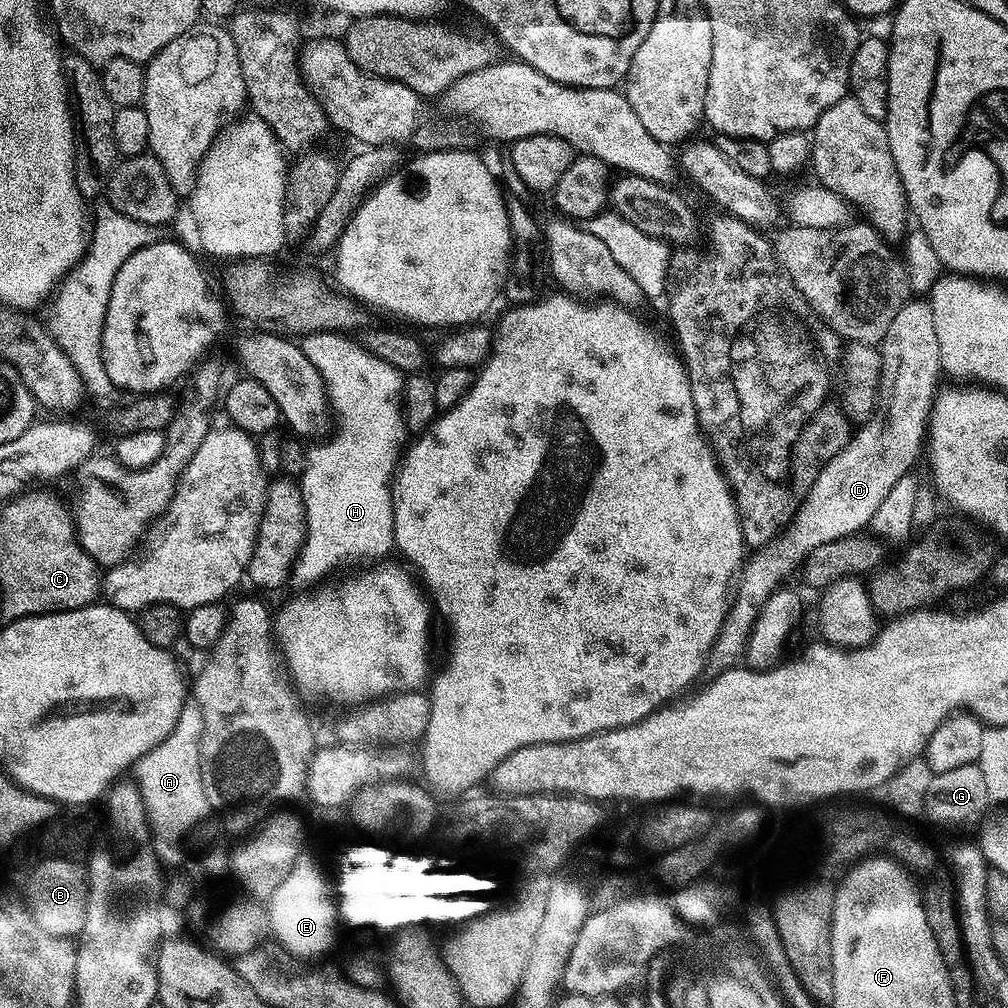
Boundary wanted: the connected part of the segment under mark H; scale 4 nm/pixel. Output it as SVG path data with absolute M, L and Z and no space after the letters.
M309 333L299 341L299 346L320 371L331 409L342 426L340 436L330 444L311 449L305 472L298 480L304 495L308 529L294 565L294 576L304 584L312 584L347 560L380 560L388 551L393 551L392 477L402 454L406 429L402 411L402 373L390 366L390 362L374 358L374 354L355 341L348 342L339 333Z

